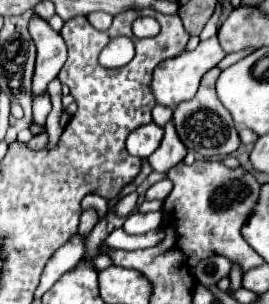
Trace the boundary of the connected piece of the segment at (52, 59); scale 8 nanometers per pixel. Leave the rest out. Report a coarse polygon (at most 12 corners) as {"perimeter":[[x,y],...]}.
{"perimeter":[[35,16],[29,34],[37,46],[31,96],[47,92],[67,58],[59,32]]}

